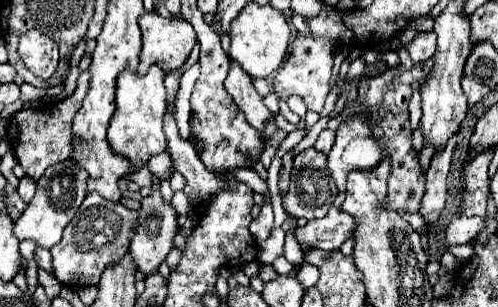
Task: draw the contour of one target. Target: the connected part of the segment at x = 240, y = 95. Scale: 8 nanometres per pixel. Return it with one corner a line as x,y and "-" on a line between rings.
230,61
230,71
228,71
228,79
224,81
224,87
228,95
234,99
234,103
244,111
246,121
254,129
262,129
262,121
270,117
270,111
262,103
258,91
254,89
250,75
236,61

